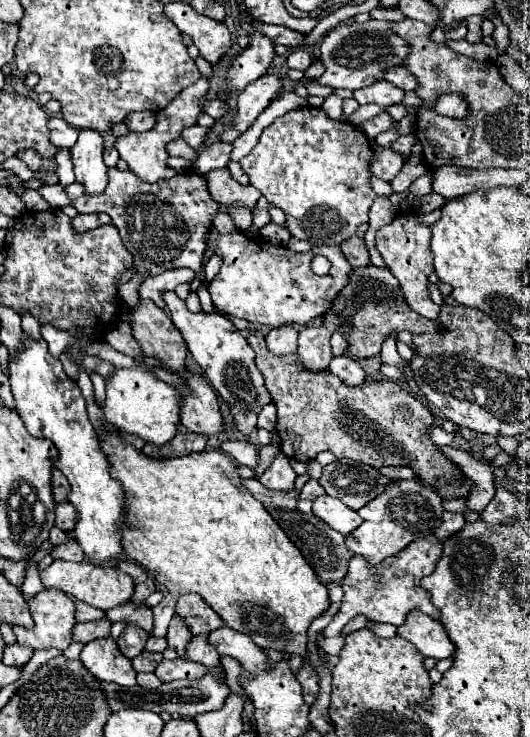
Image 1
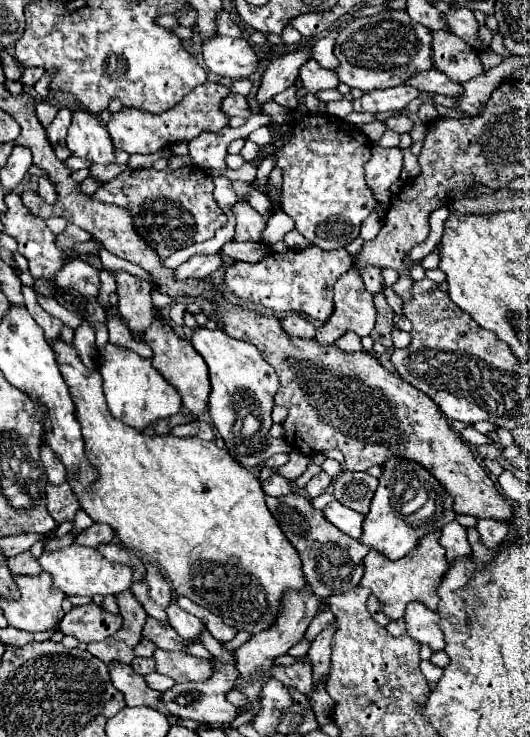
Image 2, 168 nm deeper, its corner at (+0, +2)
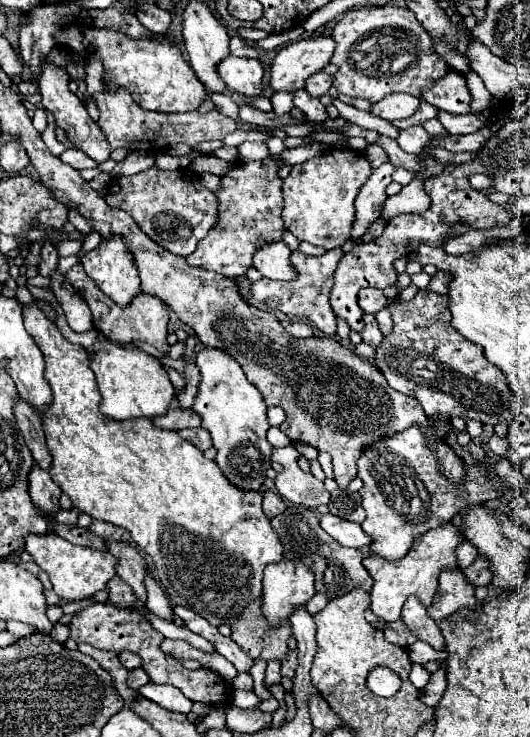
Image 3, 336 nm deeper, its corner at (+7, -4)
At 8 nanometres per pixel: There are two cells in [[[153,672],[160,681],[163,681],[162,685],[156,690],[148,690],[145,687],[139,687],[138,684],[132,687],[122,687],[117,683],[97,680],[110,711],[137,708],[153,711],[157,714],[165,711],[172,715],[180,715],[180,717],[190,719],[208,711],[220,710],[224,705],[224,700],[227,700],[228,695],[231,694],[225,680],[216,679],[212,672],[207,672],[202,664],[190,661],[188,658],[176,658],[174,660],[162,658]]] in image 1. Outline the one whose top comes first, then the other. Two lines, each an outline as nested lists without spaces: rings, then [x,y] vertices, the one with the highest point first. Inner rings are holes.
[[[162,658],[156,670],[153,671],[156,677],[163,683],[174,680],[196,680],[204,677],[207,670],[200,663],[190,661],[190,659],[168,660]]]
[[[207,672],[204,677],[196,680],[174,680],[166,683],[162,682],[156,690],[148,690],[145,687],[139,687],[138,684],[132,687],[122,687],[117,683],[104,682],[97,680],[100,690],[104,694],[106,704],[111,712],[120,711],[122,709],[137,708],[153,711],[160,714],[163,711],[180,715],[180,717],[190,719],[198,715],[207,713],[208,711],[220,710],[231,694],[230,688],[225,680],[216,679],[212,672]]]

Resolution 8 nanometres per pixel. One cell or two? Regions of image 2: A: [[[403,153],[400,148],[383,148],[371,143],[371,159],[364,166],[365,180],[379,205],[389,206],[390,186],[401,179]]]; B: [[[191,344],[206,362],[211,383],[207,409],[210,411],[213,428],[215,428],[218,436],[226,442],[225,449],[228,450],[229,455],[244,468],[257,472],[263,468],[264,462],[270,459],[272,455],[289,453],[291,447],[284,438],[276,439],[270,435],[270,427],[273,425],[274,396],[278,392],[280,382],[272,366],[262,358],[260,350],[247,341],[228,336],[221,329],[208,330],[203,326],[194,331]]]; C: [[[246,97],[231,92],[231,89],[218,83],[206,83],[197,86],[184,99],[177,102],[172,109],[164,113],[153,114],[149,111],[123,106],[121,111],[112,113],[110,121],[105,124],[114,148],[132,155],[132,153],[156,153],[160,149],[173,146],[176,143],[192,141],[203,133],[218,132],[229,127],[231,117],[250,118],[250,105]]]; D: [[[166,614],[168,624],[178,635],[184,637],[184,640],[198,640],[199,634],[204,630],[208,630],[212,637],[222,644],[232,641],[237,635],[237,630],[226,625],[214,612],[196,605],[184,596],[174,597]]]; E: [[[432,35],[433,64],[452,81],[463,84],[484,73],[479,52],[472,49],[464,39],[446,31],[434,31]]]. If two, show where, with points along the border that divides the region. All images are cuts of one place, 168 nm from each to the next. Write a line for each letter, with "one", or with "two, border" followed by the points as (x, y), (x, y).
A: one
B: one
C: two, border (231, 92), (221, 101), (220, 106), (230, 117)
D: two, border (176, 597), (175, 601), (187, 612), (193, 614), (206, 629)
E: one

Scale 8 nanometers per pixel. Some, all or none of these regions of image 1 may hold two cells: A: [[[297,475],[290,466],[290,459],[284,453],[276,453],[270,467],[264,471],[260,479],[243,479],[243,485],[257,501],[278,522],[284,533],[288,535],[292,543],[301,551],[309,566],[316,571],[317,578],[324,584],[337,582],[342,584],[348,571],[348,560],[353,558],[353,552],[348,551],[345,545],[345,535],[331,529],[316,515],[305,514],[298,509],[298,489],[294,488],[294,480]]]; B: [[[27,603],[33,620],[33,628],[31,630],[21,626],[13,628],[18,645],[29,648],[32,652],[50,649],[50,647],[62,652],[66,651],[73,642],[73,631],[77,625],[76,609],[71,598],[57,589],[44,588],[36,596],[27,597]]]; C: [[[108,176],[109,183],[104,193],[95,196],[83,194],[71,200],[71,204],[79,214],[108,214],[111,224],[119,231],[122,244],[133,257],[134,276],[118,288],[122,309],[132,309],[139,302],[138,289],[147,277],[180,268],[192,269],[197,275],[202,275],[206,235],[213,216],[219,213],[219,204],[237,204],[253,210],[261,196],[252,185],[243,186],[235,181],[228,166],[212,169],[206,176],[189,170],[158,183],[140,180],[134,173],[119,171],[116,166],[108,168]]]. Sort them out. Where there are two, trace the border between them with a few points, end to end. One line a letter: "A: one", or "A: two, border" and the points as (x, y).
A: two, border (259, 479), (265, 486), (272, 489), (286, 490), (293, 488)
B: one
C: two, border (205, 176), (207, 191), (218, 204)

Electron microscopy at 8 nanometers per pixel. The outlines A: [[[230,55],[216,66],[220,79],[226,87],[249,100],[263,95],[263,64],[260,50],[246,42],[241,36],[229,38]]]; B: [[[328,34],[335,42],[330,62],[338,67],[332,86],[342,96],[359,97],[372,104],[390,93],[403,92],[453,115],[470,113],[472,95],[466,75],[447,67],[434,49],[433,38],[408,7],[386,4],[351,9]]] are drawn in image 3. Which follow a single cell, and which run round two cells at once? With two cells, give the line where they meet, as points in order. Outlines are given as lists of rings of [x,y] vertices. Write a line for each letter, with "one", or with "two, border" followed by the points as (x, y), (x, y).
A: two, border (230, 54), (245, 56), (259, 58)
B: two, border (450, 70), (425, 87), (419, 93), (420, 97)

